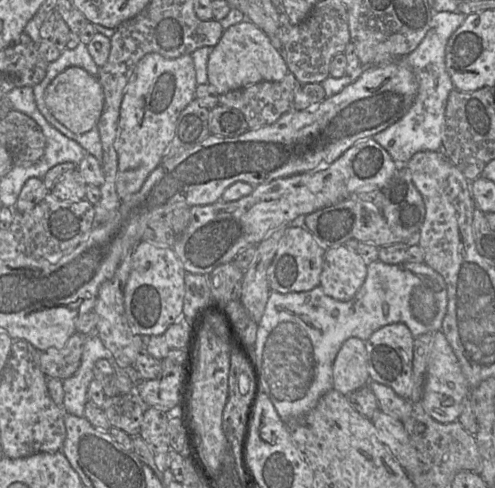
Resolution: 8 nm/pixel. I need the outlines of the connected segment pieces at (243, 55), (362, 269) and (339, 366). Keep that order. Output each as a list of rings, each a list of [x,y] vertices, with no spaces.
[[[248,19],[223,31],[207,62],[208,84],[213,86],[219,95],[263,81],[277,82],[287,73],[289,70],[281,52],[272,45],[267,35]]]
[[[346,245],[328,248],[324,255],[320,286],[339,301],[350,301],[363,285],[367,265],[356,250]]]
[[[350,337],[342,344],[333,363],[333,389],[347,396],[370,381],[365,341]]]

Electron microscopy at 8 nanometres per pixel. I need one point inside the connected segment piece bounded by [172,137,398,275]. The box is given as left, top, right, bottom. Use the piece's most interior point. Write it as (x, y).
(216, 232)

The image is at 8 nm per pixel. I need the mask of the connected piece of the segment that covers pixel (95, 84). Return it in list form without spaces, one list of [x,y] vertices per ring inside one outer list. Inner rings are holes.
[[[68,67],[46,88],[45,104],[68,130],[75,134],[84,134],[97,125],[103,111],[104,94],[99,77],[92,76],[81,67]]]

